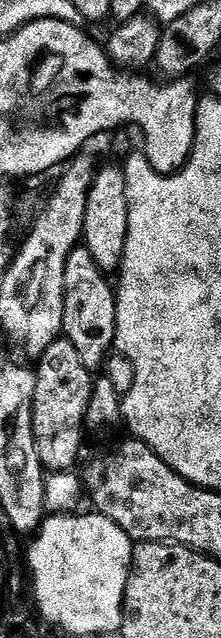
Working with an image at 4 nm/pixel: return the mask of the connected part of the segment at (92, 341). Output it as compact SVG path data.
M79 246L67 258L67 271L63 274L63 336L75 346L83 366L97 367L114 351L117 342L117 293L110 277L91 258L91 250Z

